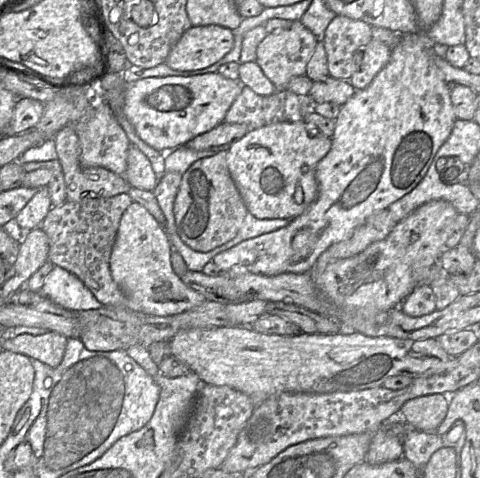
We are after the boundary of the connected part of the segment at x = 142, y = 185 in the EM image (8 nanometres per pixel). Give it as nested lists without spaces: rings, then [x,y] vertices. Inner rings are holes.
[[[135,145],[128,149],[124,178],[131,187],[150,192],[158,183],[150,161]]]

